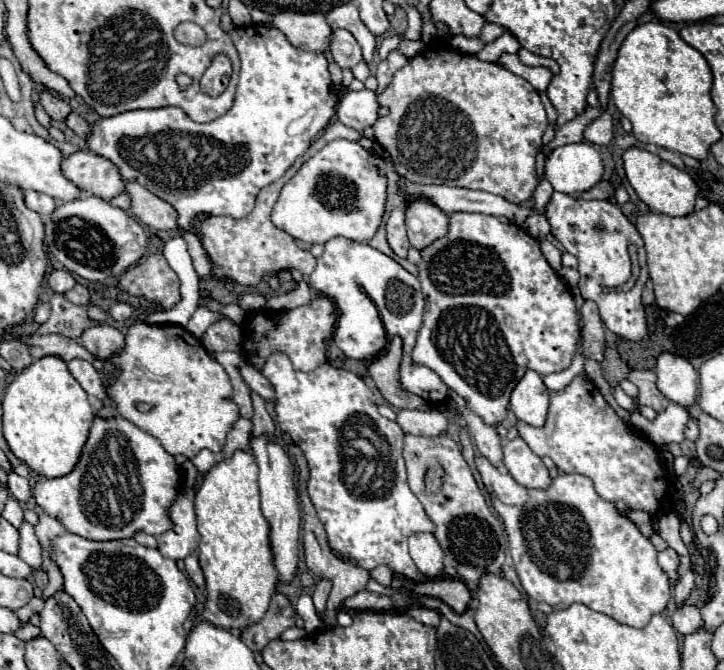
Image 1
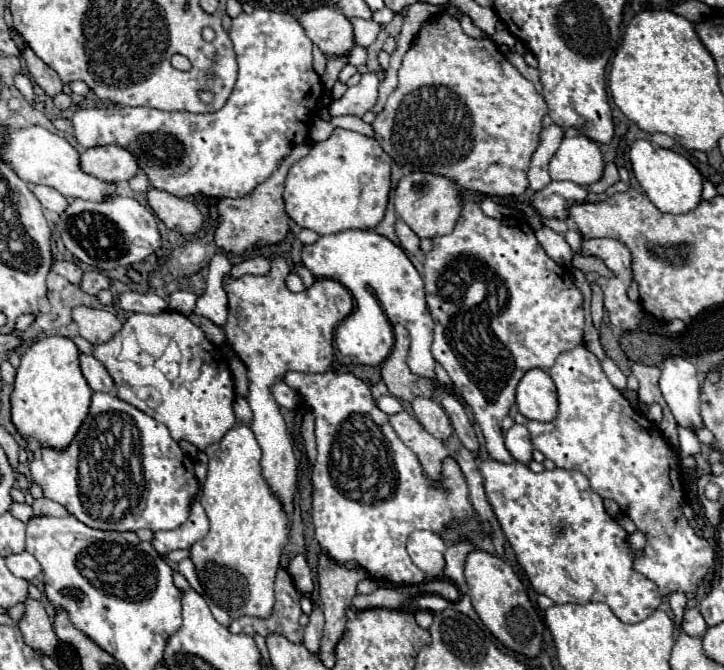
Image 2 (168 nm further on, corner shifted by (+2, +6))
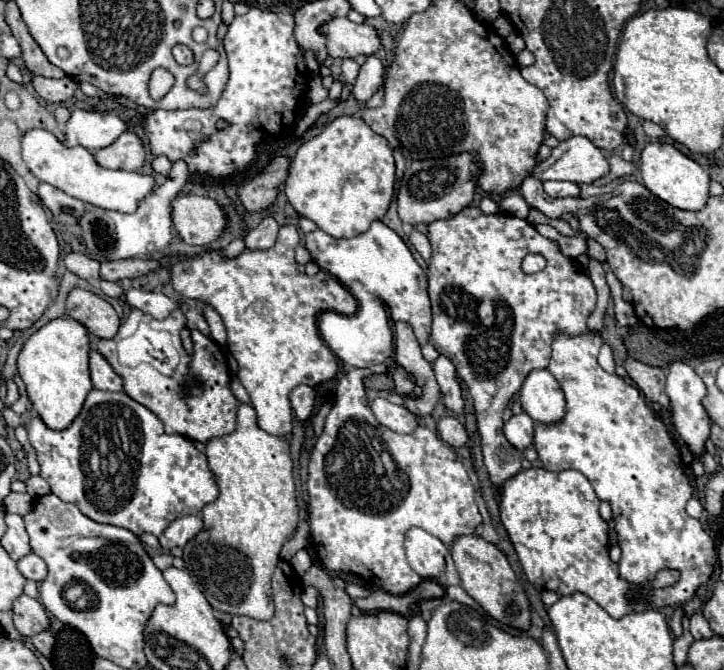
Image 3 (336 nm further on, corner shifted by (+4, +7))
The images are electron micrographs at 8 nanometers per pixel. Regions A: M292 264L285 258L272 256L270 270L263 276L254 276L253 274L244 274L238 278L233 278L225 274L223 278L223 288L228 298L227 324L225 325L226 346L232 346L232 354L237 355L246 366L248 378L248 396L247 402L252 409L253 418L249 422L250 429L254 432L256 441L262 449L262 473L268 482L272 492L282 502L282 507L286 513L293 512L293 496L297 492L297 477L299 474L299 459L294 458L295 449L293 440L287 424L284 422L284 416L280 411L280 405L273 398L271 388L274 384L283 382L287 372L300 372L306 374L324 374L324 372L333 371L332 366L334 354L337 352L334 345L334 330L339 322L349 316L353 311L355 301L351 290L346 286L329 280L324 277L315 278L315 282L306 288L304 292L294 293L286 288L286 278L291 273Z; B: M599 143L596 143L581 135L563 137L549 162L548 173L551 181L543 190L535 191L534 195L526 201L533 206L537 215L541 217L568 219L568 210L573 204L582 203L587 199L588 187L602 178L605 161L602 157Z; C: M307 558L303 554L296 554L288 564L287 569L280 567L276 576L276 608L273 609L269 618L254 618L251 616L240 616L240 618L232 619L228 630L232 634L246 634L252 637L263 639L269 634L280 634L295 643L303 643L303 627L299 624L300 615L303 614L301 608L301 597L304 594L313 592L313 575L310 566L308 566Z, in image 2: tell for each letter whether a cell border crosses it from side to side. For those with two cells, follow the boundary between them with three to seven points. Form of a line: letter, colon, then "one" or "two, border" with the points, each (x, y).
A: one
B: two, border (551, 181), (567, 179), (587, 188)
C: two, border (287, 569), (296, 589), (302, 595)

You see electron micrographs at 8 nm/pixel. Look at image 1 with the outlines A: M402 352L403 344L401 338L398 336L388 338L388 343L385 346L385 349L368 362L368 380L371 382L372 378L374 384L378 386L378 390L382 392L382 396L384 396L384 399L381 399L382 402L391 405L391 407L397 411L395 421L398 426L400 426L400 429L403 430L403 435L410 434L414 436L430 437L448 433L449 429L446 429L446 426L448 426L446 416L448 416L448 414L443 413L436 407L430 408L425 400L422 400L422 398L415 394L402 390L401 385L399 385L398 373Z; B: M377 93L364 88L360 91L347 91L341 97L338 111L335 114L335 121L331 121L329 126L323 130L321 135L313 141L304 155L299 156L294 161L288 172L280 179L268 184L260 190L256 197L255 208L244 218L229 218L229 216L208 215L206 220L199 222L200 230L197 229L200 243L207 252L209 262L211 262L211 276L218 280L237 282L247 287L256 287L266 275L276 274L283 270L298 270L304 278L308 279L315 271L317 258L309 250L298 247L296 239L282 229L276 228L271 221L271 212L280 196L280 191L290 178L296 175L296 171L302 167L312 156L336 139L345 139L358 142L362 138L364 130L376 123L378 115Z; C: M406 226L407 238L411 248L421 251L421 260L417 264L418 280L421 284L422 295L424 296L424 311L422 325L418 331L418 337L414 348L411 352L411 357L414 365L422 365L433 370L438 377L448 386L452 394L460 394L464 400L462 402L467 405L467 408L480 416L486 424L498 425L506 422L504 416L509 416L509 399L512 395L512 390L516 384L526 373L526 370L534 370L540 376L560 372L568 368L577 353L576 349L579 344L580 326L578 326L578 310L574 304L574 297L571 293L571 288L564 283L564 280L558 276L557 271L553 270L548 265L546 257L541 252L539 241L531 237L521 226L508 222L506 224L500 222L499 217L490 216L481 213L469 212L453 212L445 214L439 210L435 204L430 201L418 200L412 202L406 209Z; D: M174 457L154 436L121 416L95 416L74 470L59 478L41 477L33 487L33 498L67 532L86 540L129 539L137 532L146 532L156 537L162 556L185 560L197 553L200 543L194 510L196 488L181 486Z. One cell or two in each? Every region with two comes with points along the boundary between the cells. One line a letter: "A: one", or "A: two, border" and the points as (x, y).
A: two, border (429, 408), (400, 408), (397, 411)
B: two, border (336, 119), (348, 125), (360, 133)
C: two, border (448, 215), (446, 233), (420, 250)
D: two, border (180, 485), (168, 509), (171, 526), (156, 537)

